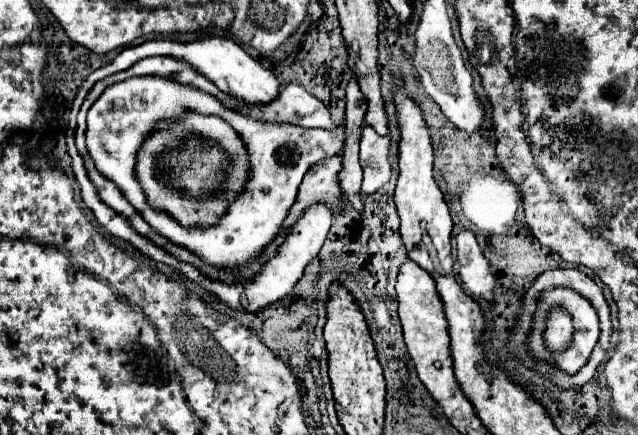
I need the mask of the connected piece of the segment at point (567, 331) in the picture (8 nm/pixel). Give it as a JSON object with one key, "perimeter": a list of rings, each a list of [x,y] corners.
{"perimeter":[[[555,308],[549,314],[549,322],[547,322],[547,330],[545,330],[545,340],[551,352],[555,350],[563,350],[573,338],[573,322],[567,316],[567,312]]]}

